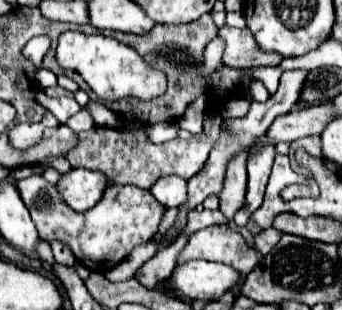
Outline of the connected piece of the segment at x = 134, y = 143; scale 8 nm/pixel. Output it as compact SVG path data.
M205 110L204 119L207 121L203 127L203 138L193 140L169 140L163 144L153 144L145 140L141 134L133 134L127 130L115 130L97 126L89 132L79 134L79 142L75 148L67 152L67 160L73 168L87 168L87 170L99 170L107 176L111 184L131 184L137 188L151 188L159 178L163 176L181 176L183 180L193 178L201 168L205 166L209 152L213 150L213 144L217 144L221 132L223 118L219 112Z

